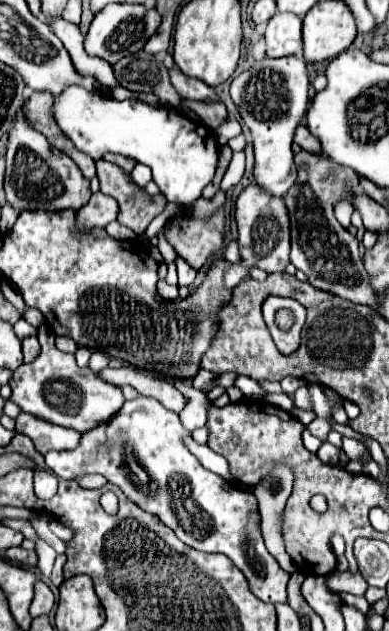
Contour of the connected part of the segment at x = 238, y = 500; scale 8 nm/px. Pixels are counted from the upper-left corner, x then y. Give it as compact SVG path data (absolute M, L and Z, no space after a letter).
M136 397L126 401L122 409L110 417L110 421L96 425L88 433L82 433L76 449L70 451L48 451L46 467L62 479L78 479L86 473L100 473L110 483L118 485L122 493L132 499L140 509L156 515L164 525L168 525L180 541L190 545L196 551L204 553L222 553L232 559L232 563L244 573L250 583L250 591L264 603L288 603L286 583L290 573L280 569L278 561L268 553L260 533L260 513L258 501L252 491L238 489L220 475L204 469L200 461L184 445L184 439L190 435L188 429L178 419L178 413L166 409L160 401L152 397Z

